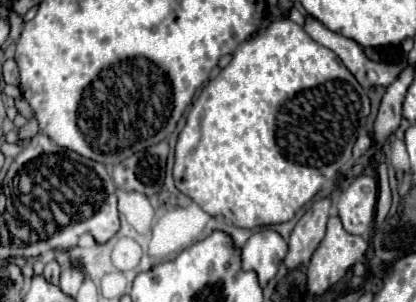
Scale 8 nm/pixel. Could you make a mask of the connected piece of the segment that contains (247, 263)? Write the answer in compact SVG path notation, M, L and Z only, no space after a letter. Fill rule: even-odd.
M261 230L253 234L241 250L241 268L253 270L261 286L267 286L269 278L277 274L279 264L287 254L287 242L273 230Z

